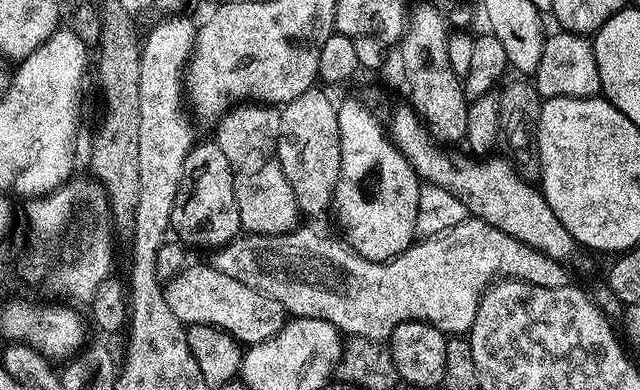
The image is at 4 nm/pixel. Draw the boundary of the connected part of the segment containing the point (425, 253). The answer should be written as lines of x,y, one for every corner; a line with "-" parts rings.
471,216
446,232
413,241
404,253
386,262
371,262
337,238
327,238
324,234
315,234
314,231
303,228
289,230
286,234
237,236
227,246
215,251
214,265
216,269
226,272
226,276
242,280
259,294
276,298
289,315
321,318
336,327
341,335
368,338
379,343
391,339
394,328
398,328
398,324
403,322
428,322
438,327
446,336
467,335
474,324
476,309
485,290
501,276
542,288
558,288
562,285
561,263
557,259
546,256
530,248
525,242
514,240
514,236
506,236
506,232

